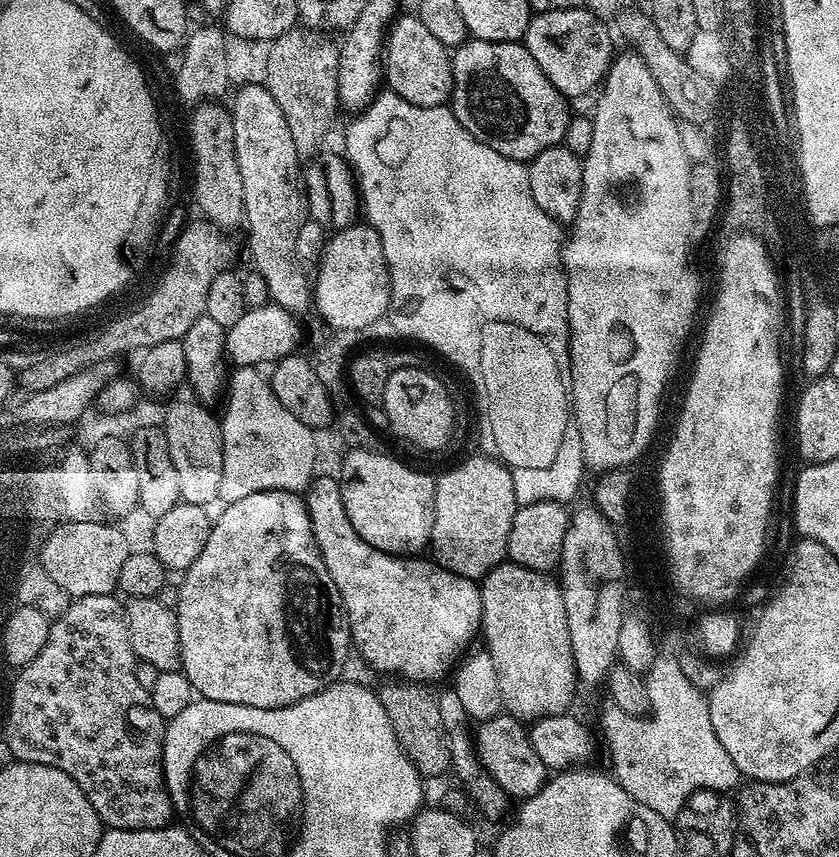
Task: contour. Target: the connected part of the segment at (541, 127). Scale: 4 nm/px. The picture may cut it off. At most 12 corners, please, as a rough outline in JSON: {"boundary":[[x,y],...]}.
{"boundary":[[523,43],[451,53],[458,122],[531,162],[563,141],[569,101]]}

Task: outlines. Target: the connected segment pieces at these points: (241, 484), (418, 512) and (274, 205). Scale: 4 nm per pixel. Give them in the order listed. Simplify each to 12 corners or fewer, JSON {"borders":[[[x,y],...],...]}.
{"borders":[[[259,367],[226,380],[224,504],[303,493],[317,433]],[[345,451],[342,502],[391,556],[429,547],[436,481],[383,451]],[[241,85],[235,157],[253,269],[292,308],[300,157],[267,85]]]}

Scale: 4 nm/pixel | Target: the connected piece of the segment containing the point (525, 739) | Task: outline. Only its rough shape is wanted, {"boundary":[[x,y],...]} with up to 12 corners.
{"boundary":[[511,714],[477,723],[476,756],[509,797],[538,794],[550,770]]}

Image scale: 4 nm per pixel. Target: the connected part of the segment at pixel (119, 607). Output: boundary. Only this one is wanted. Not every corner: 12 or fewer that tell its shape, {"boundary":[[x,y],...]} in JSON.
{"boundary":[[115,595],[15,673],[13,757],[101,825],[167,828],[166,721]]}

